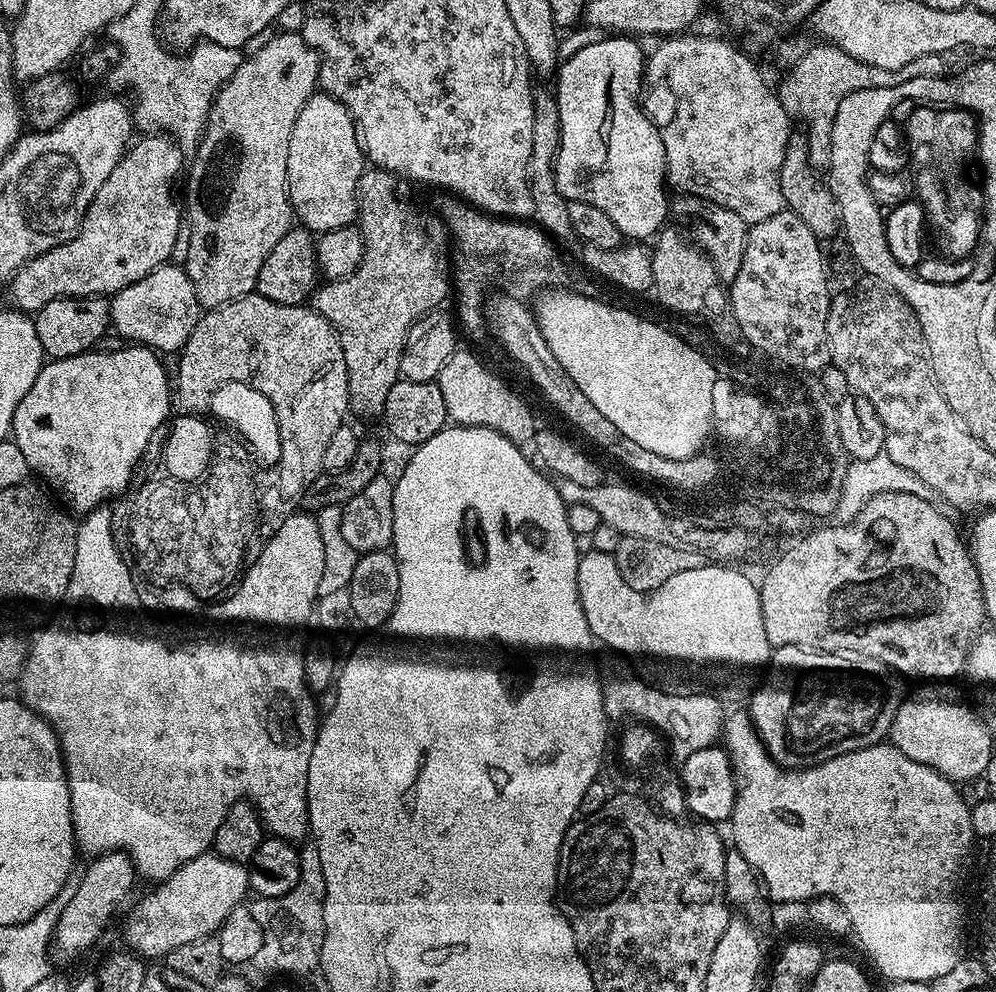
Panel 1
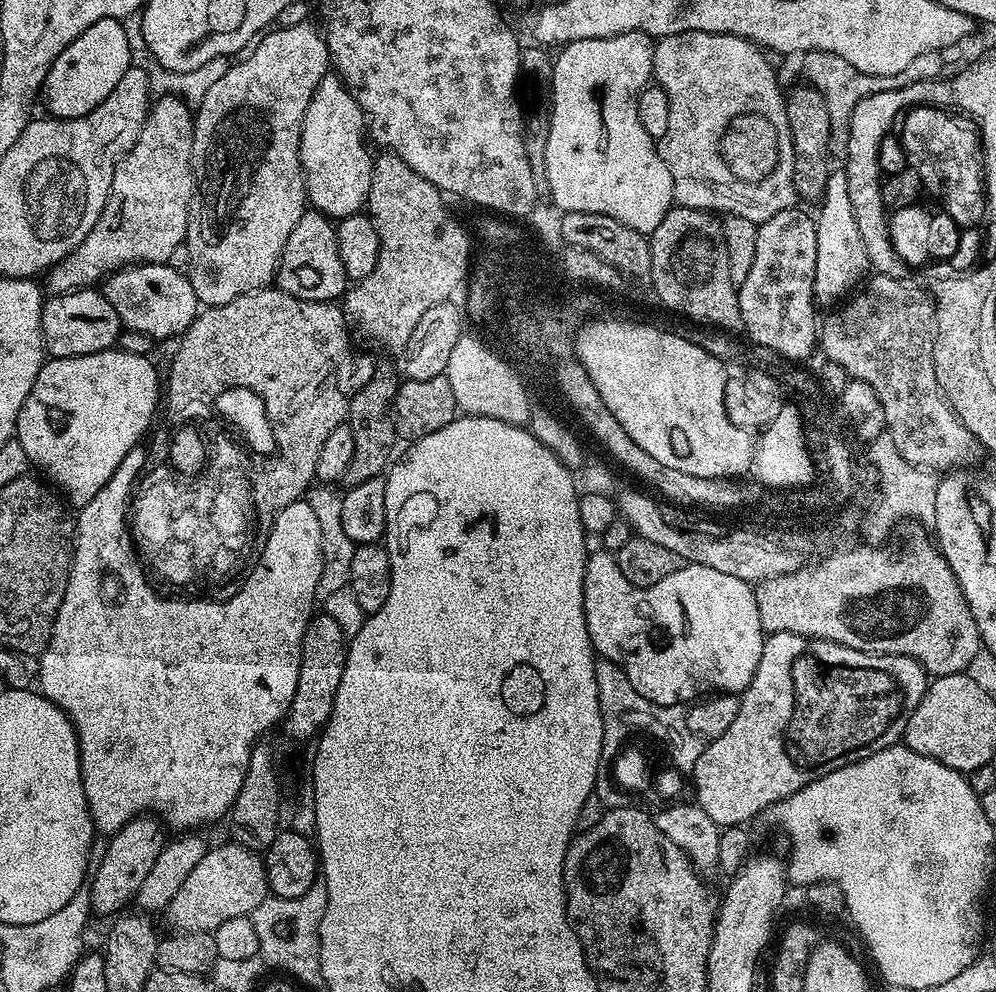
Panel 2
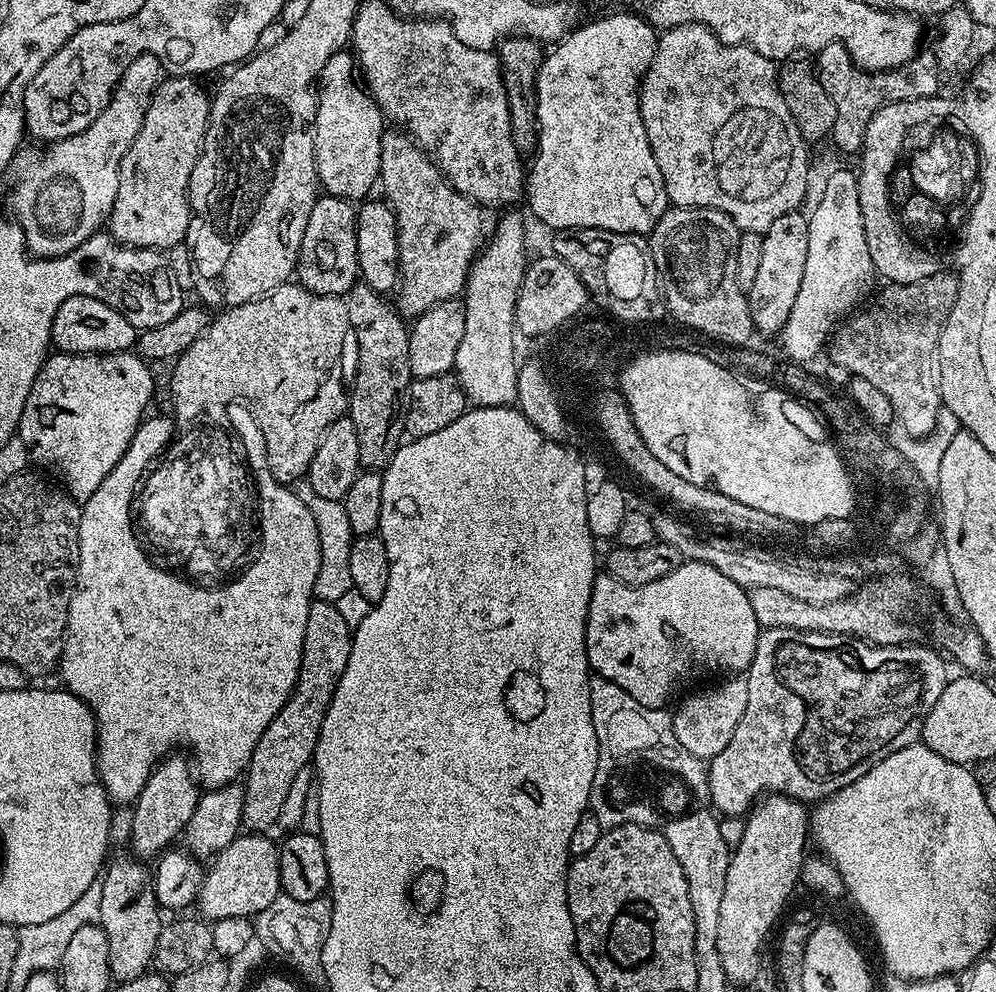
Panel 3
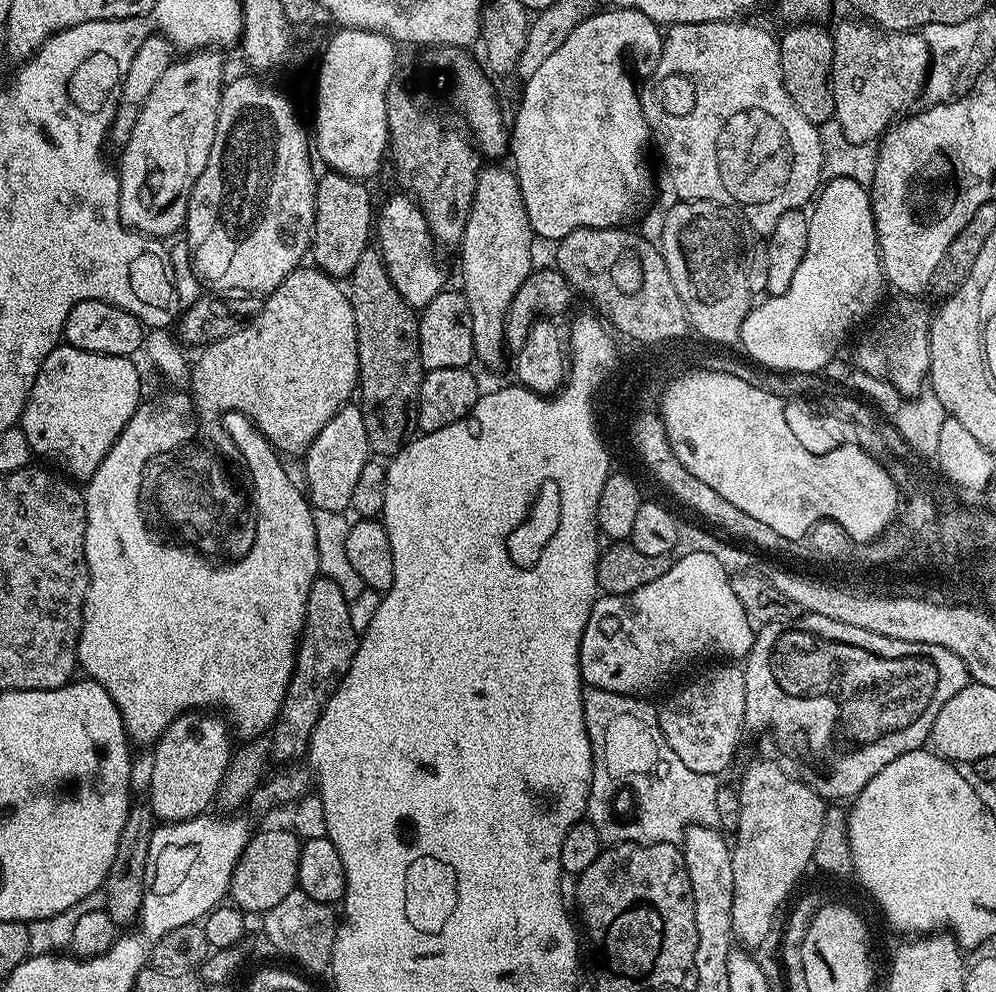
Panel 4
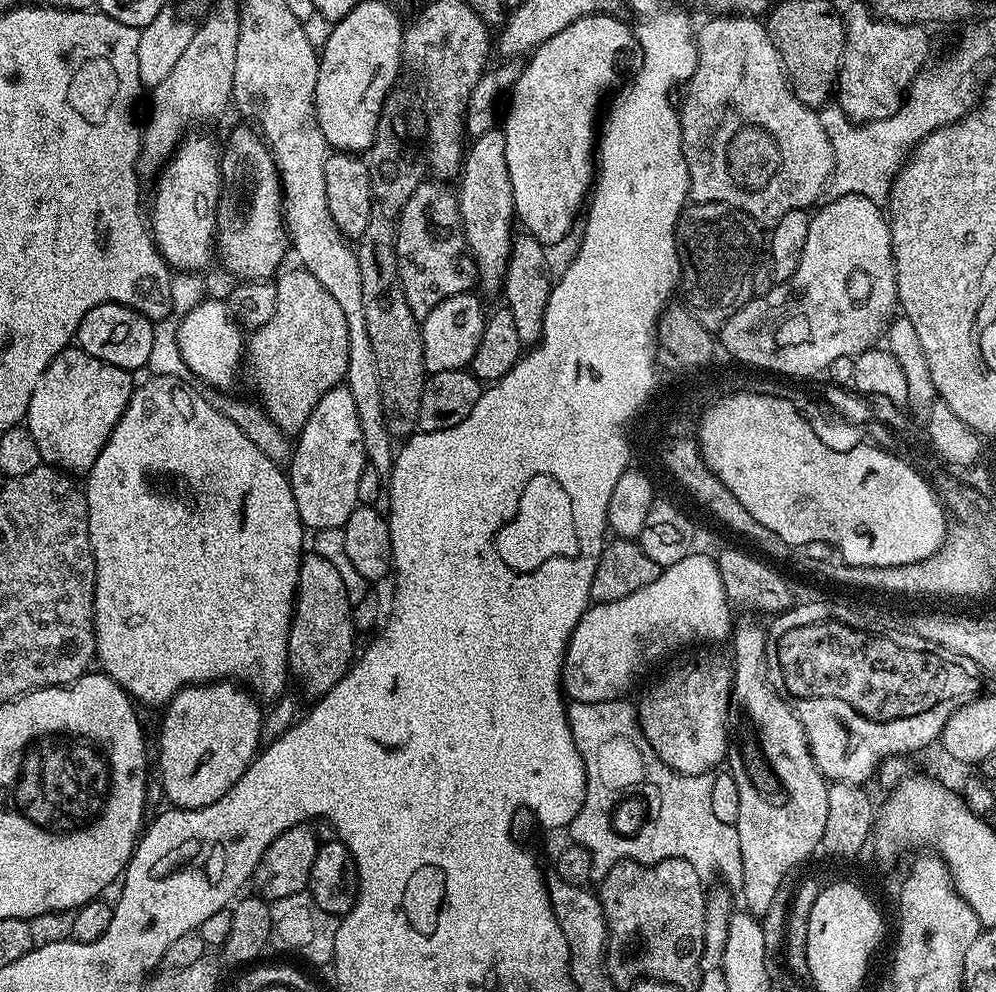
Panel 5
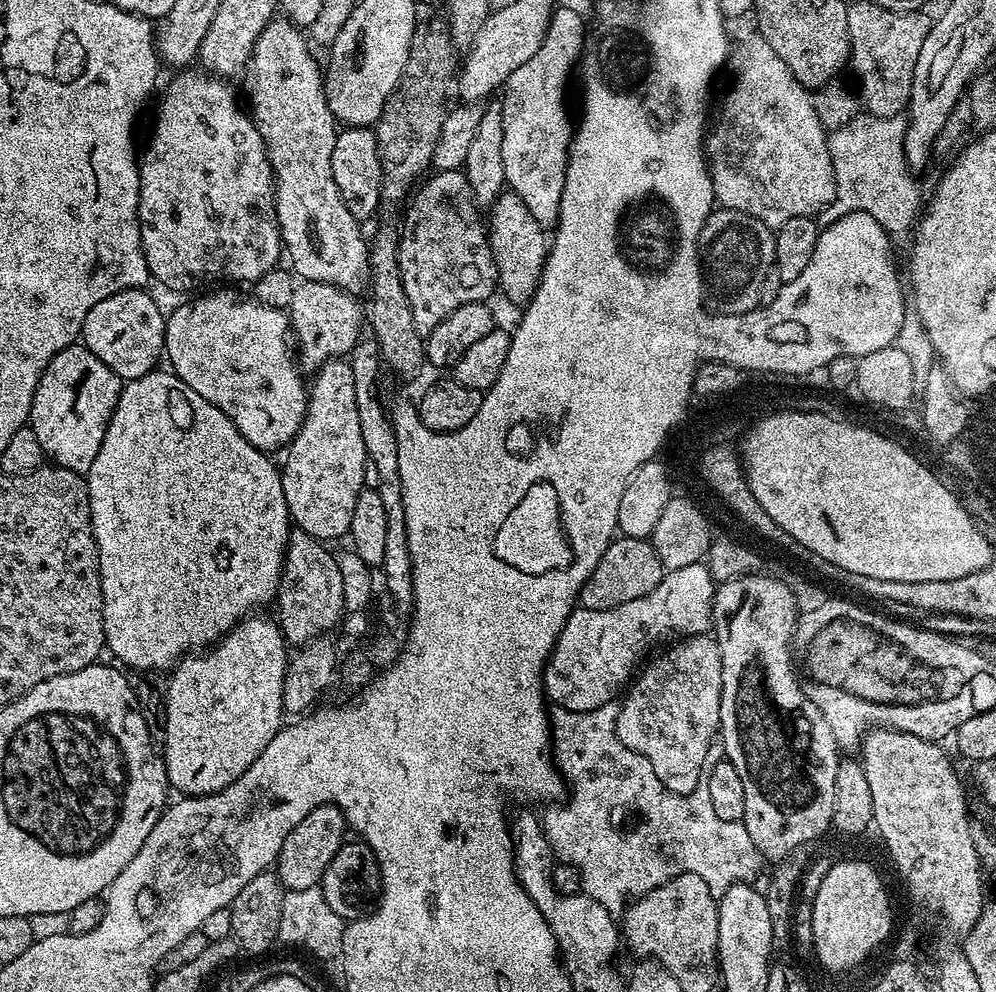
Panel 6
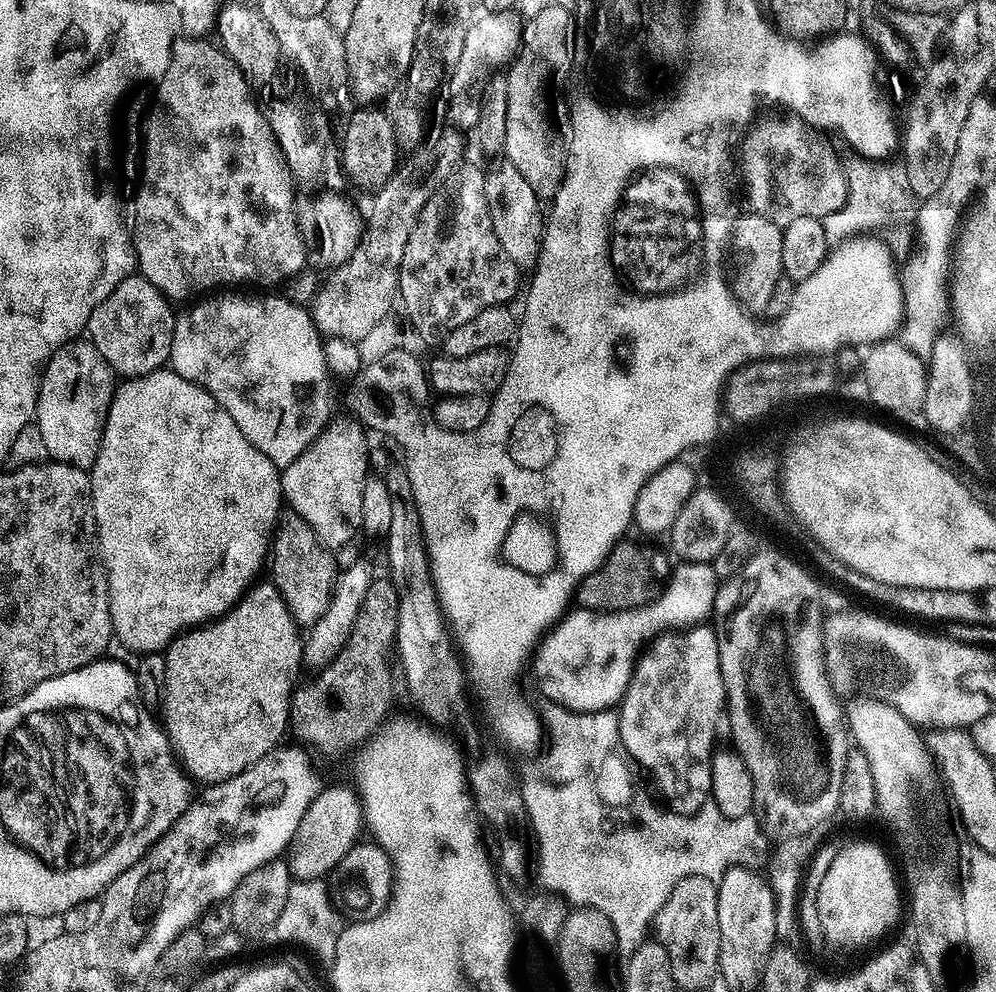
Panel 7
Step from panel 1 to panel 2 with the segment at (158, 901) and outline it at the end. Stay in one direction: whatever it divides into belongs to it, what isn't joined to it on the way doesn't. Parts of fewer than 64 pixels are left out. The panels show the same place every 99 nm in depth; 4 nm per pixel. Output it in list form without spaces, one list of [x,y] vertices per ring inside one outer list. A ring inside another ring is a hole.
[[[227,843],[217,848],[216,845],[209,847],[202,862],[198,862],[198,866],[190,870],[186,882],[182,882],[182,890],[178,890],[169,902],[166,917],[175,931],[213,933],[229,918],[251,916],[253,910],[270,895],[263,859],[241,844]]]

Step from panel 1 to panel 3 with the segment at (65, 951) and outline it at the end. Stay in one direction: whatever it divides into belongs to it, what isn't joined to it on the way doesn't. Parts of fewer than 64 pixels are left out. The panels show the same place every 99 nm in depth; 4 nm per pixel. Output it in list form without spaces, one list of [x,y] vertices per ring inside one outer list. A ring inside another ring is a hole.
[[[172,754],[161,759],[159,765],[150,774],[148,784],[134,801],[134,826],[130,848],[141,861],[148,862],[159,857],[169,847],[172,839],[183,833],[186,822],[190,822],[190,814],[198,806],[202,795],[201,785],[194,775],[191,763],[183,760],[183,755]]]

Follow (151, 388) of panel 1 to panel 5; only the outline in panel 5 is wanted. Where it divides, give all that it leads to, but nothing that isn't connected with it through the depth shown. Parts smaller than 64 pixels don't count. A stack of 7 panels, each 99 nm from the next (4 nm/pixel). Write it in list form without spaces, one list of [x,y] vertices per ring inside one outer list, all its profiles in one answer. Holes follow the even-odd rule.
[[[78,346],[63,348],[46,366],[42,378],[38,378],[38,386],[34,386],[34,394],[30,394],[30,406],[26,417],[26,427],[34,434],[34,442],[38,442],[41,461],[65,474],[86,474],[94,466],[98,454],[108,441],[108,435],[116,429],[116,424],[126,410],[128,400],[134,391],[134,383],[129,369],[110,366],[90,354],[86,354]]]

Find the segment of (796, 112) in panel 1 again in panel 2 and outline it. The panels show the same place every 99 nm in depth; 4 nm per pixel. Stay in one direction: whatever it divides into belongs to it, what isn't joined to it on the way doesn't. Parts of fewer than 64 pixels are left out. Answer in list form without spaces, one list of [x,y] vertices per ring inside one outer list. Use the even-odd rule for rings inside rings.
[[[805,52],[802,56],[804,60],[804,76],[811,87],[817,88],[826,98],[826,110],[830,110],[830,142],[828,151],[833,157],[843,158],[848,155],[848,143],[850,142],[850,114],[854,114],[854,106],[862,102],[870,94],[878,94],[886,90],[898,90],[902,86],[910,86],[914,82],[937,79],[945,71],[944,63],[940,57],[940,52],[927,52],[918,54],[906,70],[898,70],[898,74],[893,76],[871,76],[862,74],[862,70],[854,70],[846,58],[842,58],[833,52]]]

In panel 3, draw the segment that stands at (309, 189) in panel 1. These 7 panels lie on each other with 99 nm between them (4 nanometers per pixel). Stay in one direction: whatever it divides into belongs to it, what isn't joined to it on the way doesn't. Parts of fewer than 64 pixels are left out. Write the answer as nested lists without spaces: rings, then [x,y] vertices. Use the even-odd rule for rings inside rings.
[[[348,50],[335,52],[330,62],[322,66],[318,81],[314,135],[319,187],[329,196],[363,201],[371,193],[368,191],[377,187],[380,179],[380,155],[385,131],[386,117],[362,83],[355,55]]]

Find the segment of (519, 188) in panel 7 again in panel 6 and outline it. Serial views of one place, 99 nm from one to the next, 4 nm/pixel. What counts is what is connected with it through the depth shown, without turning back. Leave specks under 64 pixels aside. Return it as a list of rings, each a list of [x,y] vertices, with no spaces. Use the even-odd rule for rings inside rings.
[[[505,190],[500,197],[490,206],[490,212],[486,220],[488,229],[488,241],[492,247],[492,253],[498,266],[498,288],[512,304],[526,306],[534,298],[538,290],[538,284],[542,278],[544,261],[548,258],[550,247],[549,237],[544,237],[545,225],[530,214],[526,202],[516,192]]]

